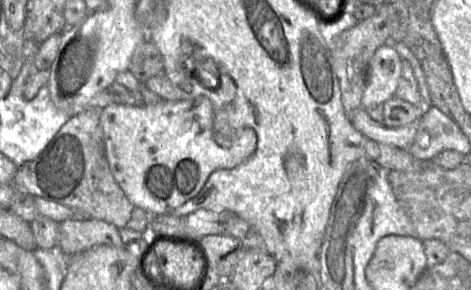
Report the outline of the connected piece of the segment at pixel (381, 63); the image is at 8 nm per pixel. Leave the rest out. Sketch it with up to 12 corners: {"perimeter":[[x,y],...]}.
{"perimeter":[[386,44],[369,65],[363,108],[394,96],[401,57]]}

